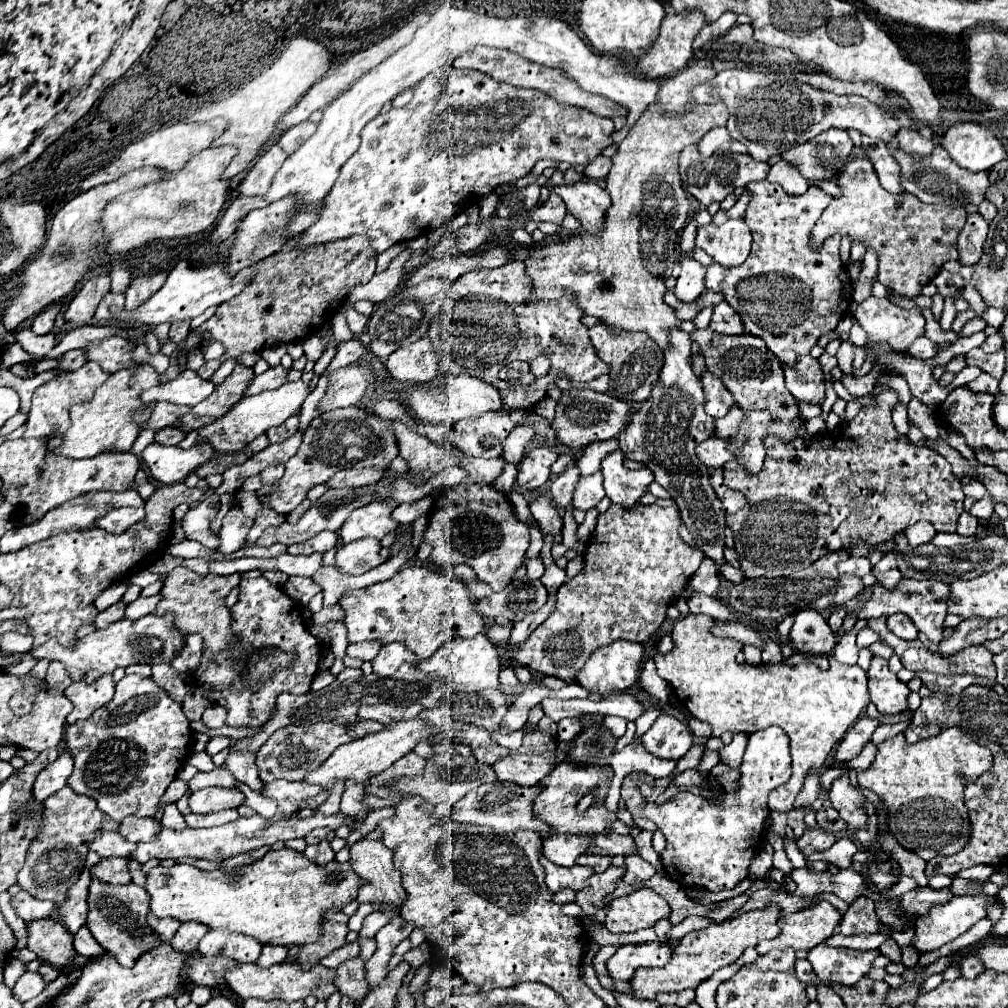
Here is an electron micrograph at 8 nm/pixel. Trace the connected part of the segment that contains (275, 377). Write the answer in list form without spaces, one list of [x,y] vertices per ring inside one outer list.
[[[282,365],[272,367],[272,369],[268,369],[266,373],[256,375],[256,377],[252,379],[252,383],[248,385],[246,395],[250,397],[250,395],[258,395],[258,393],[268,391],[268,389],[278,389],[280,385],[286,383],[286,375],[288,375],[288,371],[286,371]]]

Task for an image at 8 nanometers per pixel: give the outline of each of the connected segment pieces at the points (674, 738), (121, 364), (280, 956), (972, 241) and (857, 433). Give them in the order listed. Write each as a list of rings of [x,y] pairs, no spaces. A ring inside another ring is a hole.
[[[662,713],[642,737],[648,753],[660,759],[679,760],[690,749],[692,735],[688,727],[670,713]]]
[[[112,337],[112,339],[98,341],[98,343],[92,343],[90,347],[86,347],[88,359],[100,363],[100,367],[106,369],[108,373],[116,373],[120,369],[132,367],[134,361],[130,359],[130,353],[132,353],[130,345],[122,337]]]
[[[264,945],[262,949],[262,955],[258,957],[258,965],[260,967],[270,967],[274,963],[284,963],[288,955],[288,947],[282,947],[282,945]]]
[[[972,213],[966,219],[966,225],[960,229],[958,233],[958,261],[962,265],[974,265],[978,263],[980,255],[982,255],[982,243],[988,235],[988,221],[980,215],[980,213]]]
[[[892,389],[876,395],[874,407],[862,407],[852,423],[840,423],[834,431],[814,435],[810,447],[804,447],[800,437],[794,439],[794,443],[778,443],[778,439],[766,437],[766,459],[760,475],[746,475],[736,461],[724,465],[724,485],[732,491],[744,493],[748,499],[738,513],[726,515],[726,525],[734,533],[734,549],[744,579],[788,579],[796,571],[812,565],[816,559],[840,551],[844,545],[886,543],[896,533],[918,521],[928,521],[942,533],[954,533],[958,515],[964,511],[962,483],[954,479],[950,463],[942,455],[924,447],[914,447],[906,437],[898,439],[890,415],[896,403],[898,397]]]

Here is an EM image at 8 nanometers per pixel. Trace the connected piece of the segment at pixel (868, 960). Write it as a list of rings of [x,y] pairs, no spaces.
[[[818,945],[808,953],[814,973],[822,983],[858,983],[866,971],[872,967],[872,961],[880,955],[878,949],[856,951],[856,949],[834,949],[828,945]]]

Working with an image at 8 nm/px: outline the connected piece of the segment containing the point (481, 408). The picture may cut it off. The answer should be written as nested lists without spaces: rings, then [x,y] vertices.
[[[458,375],[458,377],[442,377],[440,381],[432,383],[436,391],[424,391],[416,389],[408,395],[408,411],[414,419],[422,423],[458,423],[460,419],[476,419],[486,411],[500,411],[502,409],[502,395],[496,387],[488,385],[482,379],[470,377],[470,375]]]

